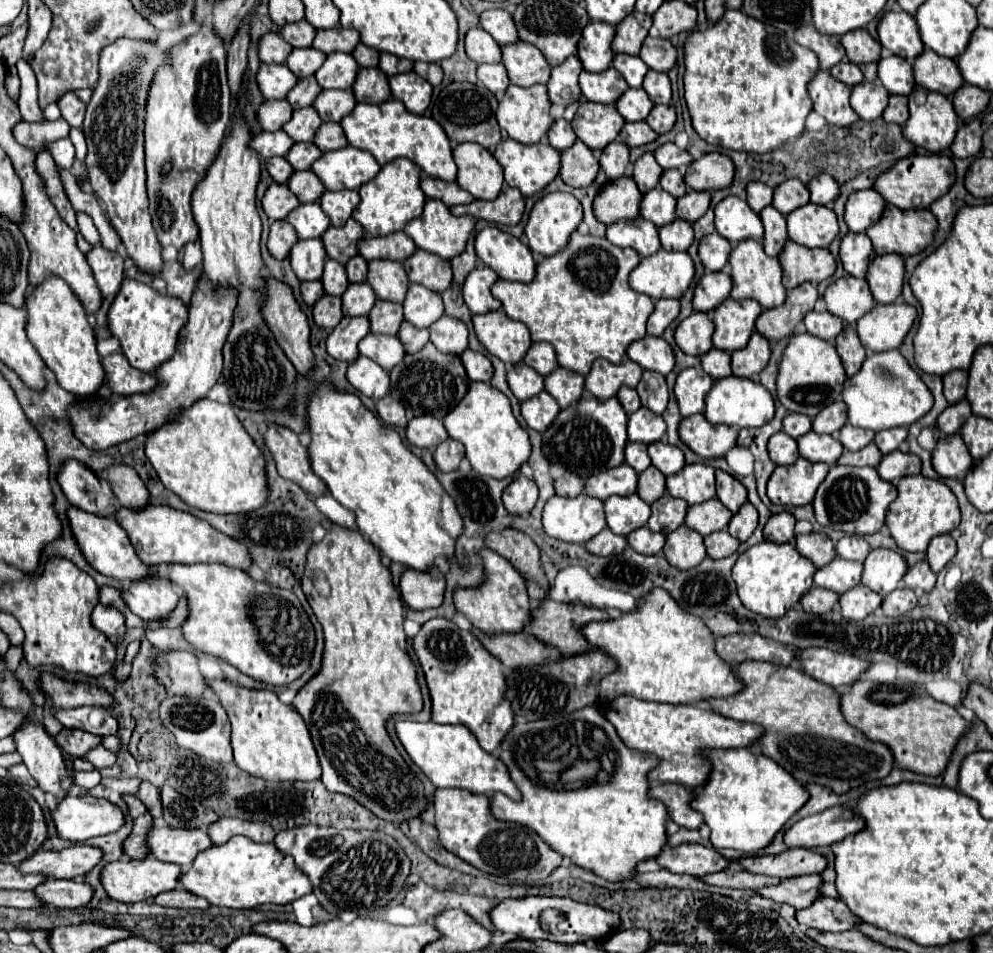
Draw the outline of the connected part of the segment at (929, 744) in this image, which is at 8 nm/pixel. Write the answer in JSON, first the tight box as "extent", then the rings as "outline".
{"extent":[841,681,971,777],"outline":[[[857,681],[849,693],[841,695],[841,711],[853,727],[861,729],[869,739],[889,745],[903,769],[937,777],[945,771],[959,739],[971,729],[955,707],[935,701],[921,685]]]}

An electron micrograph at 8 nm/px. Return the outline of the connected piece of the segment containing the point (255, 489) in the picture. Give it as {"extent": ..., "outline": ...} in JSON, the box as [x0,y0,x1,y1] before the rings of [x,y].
{"extent":[145,399,267,515],"outline":[[[211,399],[197,401],[179,415],[177,423],[163,425],[147,435],[145,453],[161,483],[189,503],[189,507],[221,515],[237,515],[257,511],[257,507],[265,507],[267,503],[267,461],[231,405]]]}

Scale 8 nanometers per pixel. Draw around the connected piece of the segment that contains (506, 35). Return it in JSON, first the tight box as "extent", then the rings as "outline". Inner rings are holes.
{"extent":[479,9,517,45],"outline":[[[489,9],[481,13],[479,19],[481,27],[499,43],[499,45],[507,45],[507,43],[515,43],[517,37],[517,29],[513,25],[511,13],[503,11],[503,9]]]}

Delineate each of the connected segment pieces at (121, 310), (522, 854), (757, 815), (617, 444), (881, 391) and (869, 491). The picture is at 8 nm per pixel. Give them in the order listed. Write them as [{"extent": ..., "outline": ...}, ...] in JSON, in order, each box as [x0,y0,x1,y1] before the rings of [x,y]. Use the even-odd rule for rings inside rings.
[{"extent":[109,277,187,373],"outline":[[[125,277],[121,291],[109,309],[109,329],[119,339],[123,355],[133,367],[145,373],[155,373],[161,363],[173,357],[179,331],[187,323],[187,315],[187,305],[181,299],[163,297],[153,287]]]},{"extent":[433,789,563,885],"outline":[[[437,789],[433,805],[441,845],[485,873],[531,885],[549,877],[563,861],[563,855],[547,847],[547,843],[535,831],[531,833],[529,827],[497,821],[489,809],[487,795],[475,795],[465,789]]]},{"extent":[693,749,809,853],"outline":[[[713,749],[707,753],[707,757],[713,763],[713,769],[703,791],[695,793],[693,807],[705,817],[705,823],[711,827],[711,843],[715,849],[729,847],[753,853],[769,847],[773,843],[773,837],[783,829],[783,825],[809,801],[809,791],[781,765],[761,753],[753,753],[751,749]]]},{"extent":[541,395,627,479],"outline":[[[585,395],[567,409],[561,409],[557,419],[547,427],[547,431],[541,433],[541,437],[543,455],[549,463],[561,465],[567,471],[587,479],[589,475],[623,463],[623,449],[627,445],[627,413],[617,397],[599,403],[599,399]]]},{"extent":[843,349,933,433],"outline":[[[899,349],[871,353],[871,357],[863,361],[861,371],[845,381],[843,401],[847,405],[847,421],[853,427],[871,429],[875,433],[891,427],[909,427],[933,407],[933,395]]]},{"extent":[813,465,897,535],"outline":[[[833,465],[825,483],[817,489],[813,507],[815,517],[823,527],[843,531],[849,535],[867,535],[881,531],[885,525],[885,513],[889,505],[897,499],[897,489],[893,483],[883,481],[873,467],[843,467]]]}]

